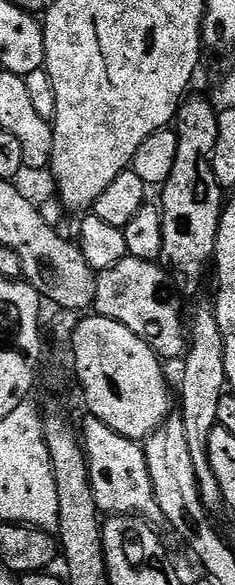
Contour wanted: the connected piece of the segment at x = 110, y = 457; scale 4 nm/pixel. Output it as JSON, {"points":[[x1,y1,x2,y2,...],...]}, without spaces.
{"points":[[90,416,87,419,87,422,80,426,80,438,84,443,86,463,90,469,90,483,92,484,92,492,96,496,96,504,99,511,106,516,113,516,115,514,157,515,158,505,154,499,152,476,148,470,145,449,135,439,120,436,120,432,108,428,108,424,104,424,98,418]]}

